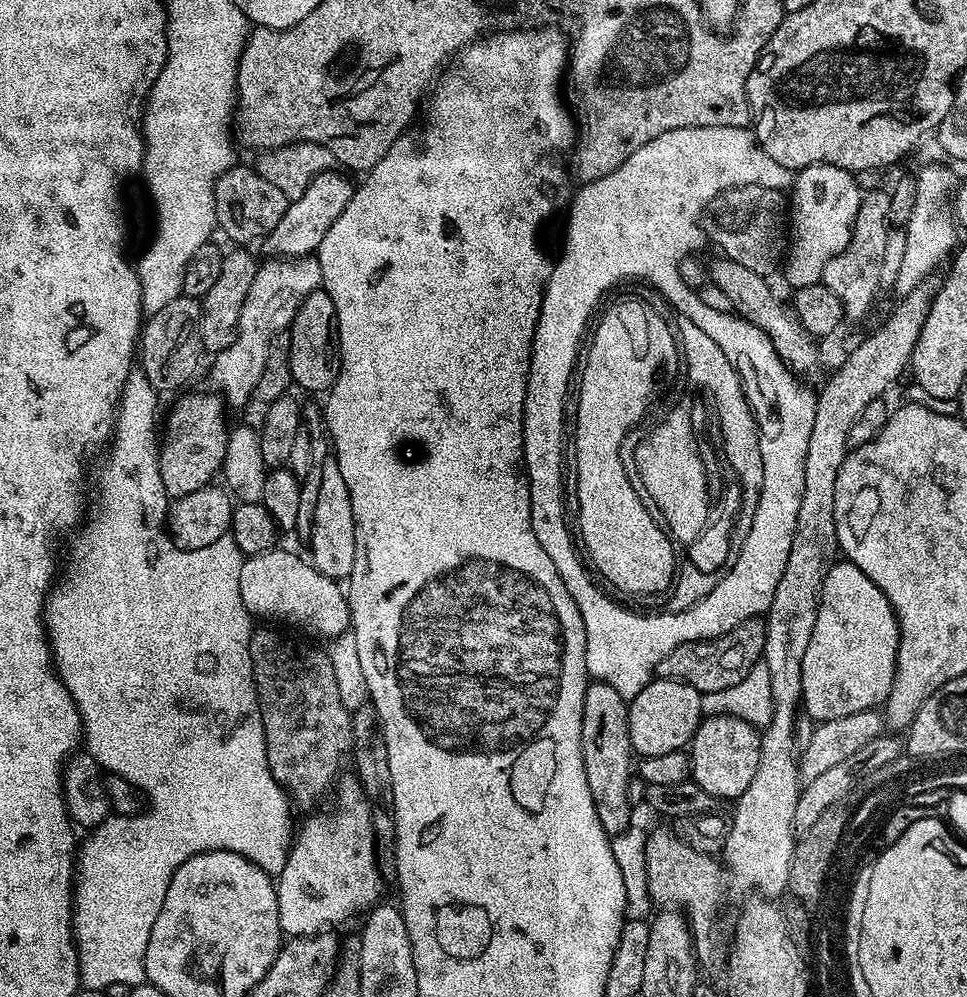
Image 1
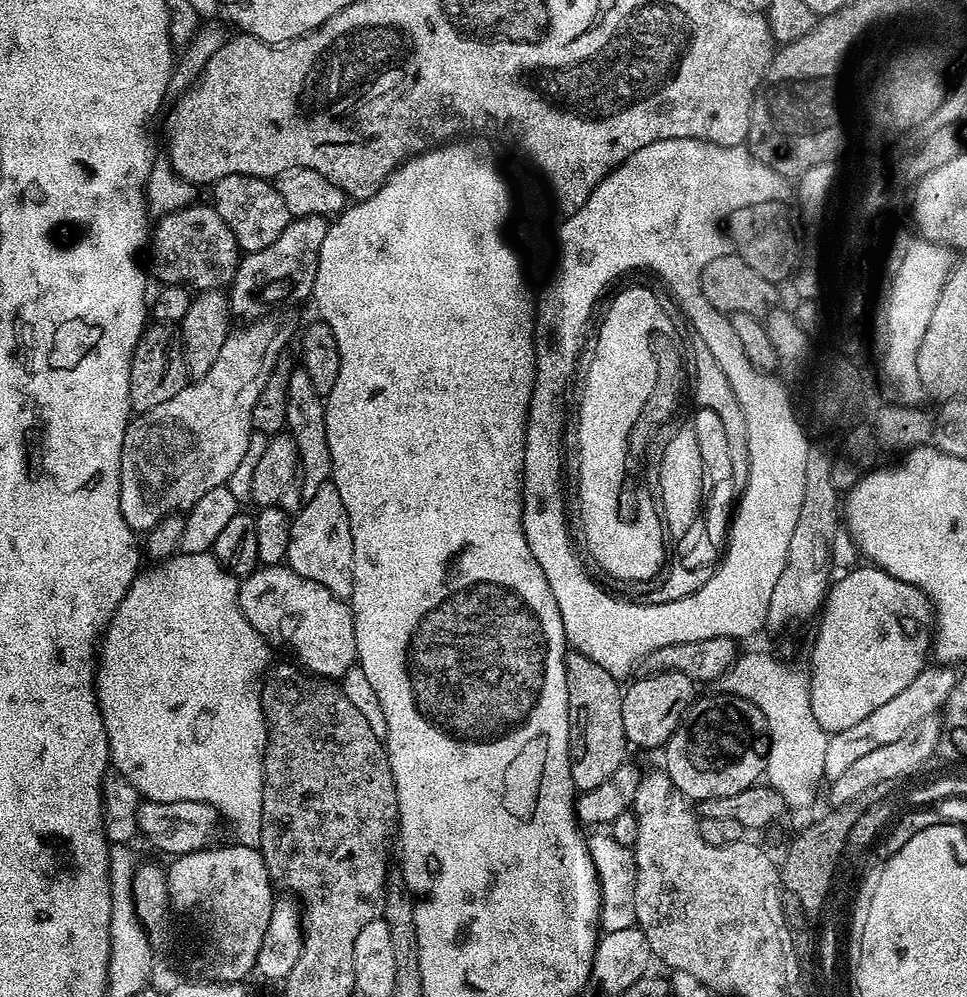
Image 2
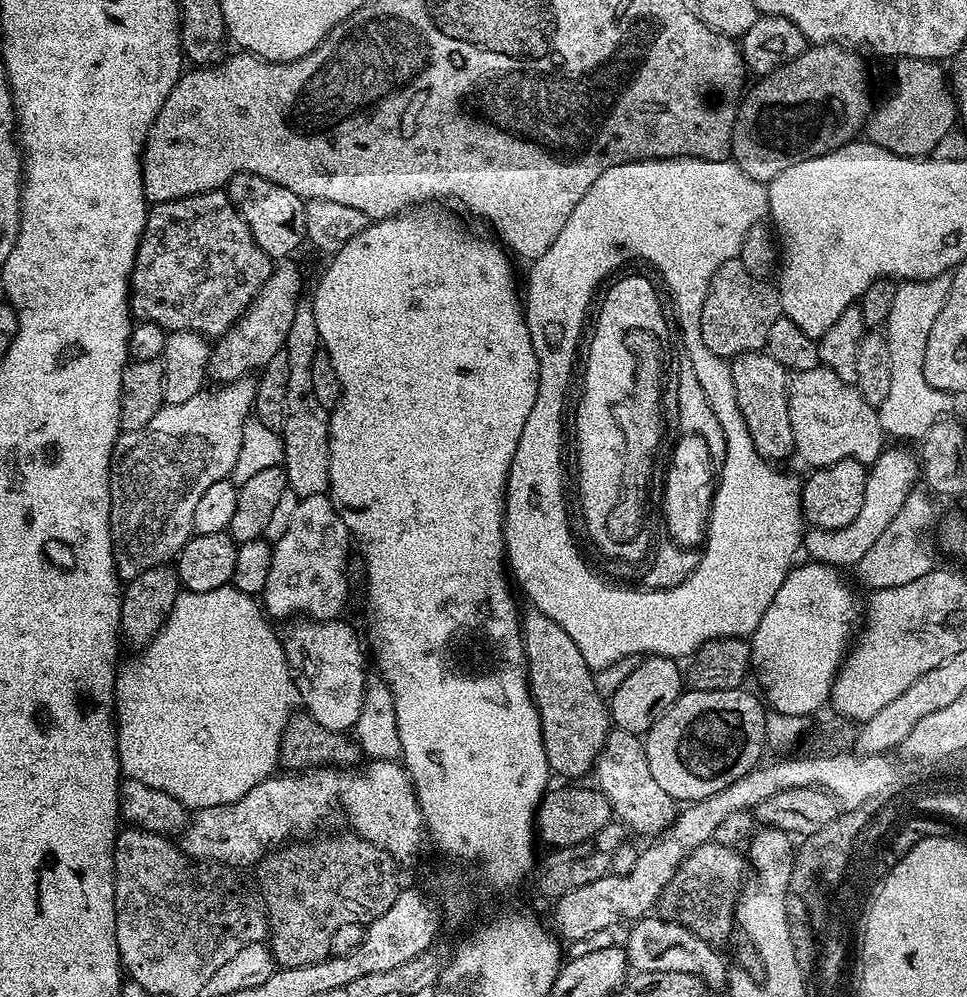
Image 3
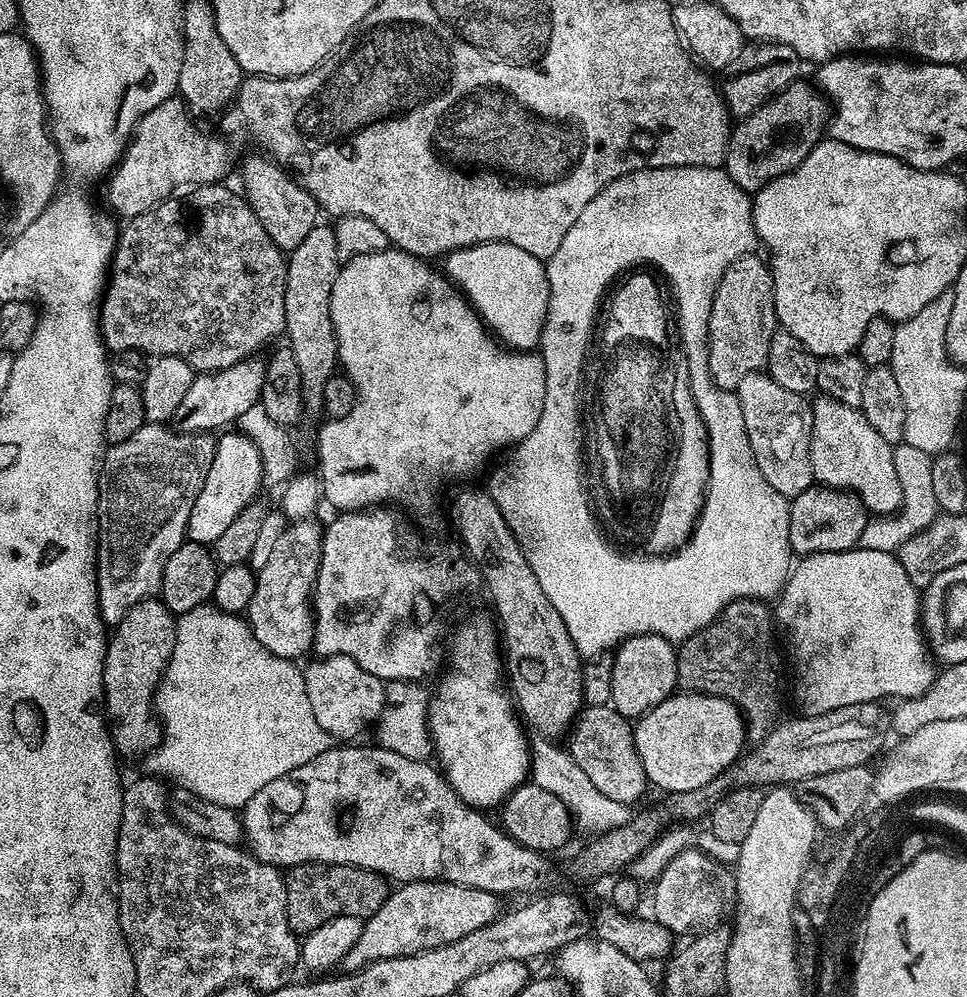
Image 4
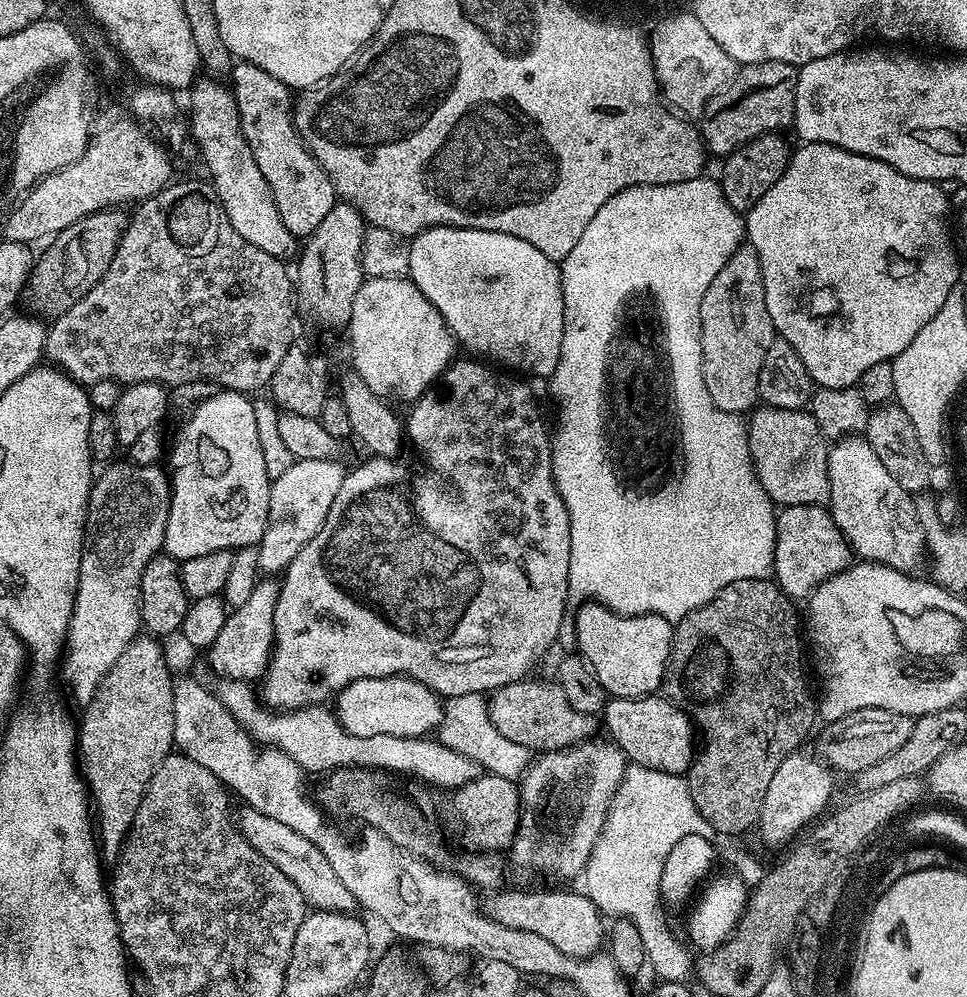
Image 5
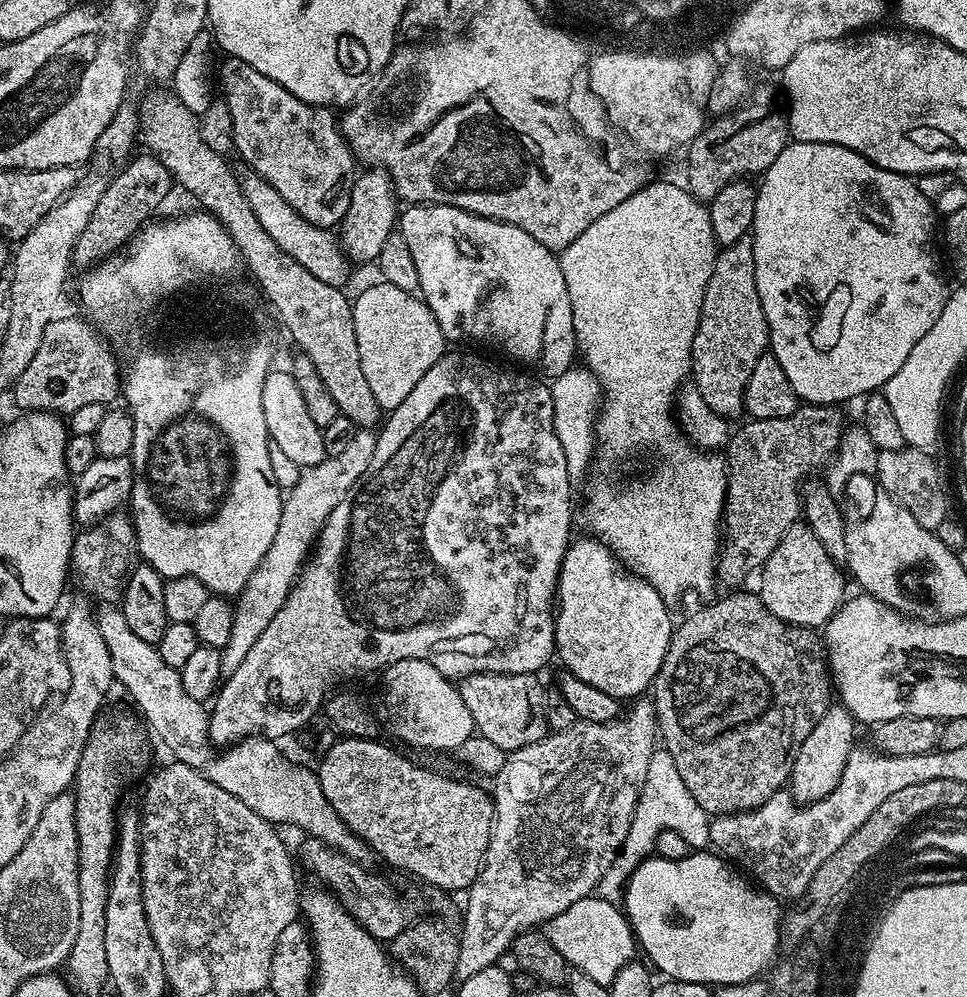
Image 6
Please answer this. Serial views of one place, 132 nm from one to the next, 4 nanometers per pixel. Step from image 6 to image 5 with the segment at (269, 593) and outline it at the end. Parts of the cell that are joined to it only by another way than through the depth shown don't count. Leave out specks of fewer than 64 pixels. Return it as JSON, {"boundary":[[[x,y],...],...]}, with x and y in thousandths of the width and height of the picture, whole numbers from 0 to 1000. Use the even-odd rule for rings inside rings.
{"boundary":[[[306,459],[293,475],[287,475],[287,479],[280,482],[277,523],[265,553],[270,575],[293,575],[299,564],[312,552],[312,548],[316,548],[316,544],[321,544],[321,540],[325,540],[325,536],[333,532],[333,524],[337,524],[337,516],[341,516],[341,508],[345,508],[350,487],[354,487],[358,476],[358,469],[350,462],[347,459]]]}

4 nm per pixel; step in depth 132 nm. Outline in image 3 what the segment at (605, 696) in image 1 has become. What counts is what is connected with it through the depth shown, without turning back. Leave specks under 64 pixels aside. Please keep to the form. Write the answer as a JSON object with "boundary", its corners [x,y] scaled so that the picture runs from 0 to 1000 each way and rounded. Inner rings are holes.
{"boundary":[[[546,612],[540,618],[540,633],[542,635],[542,652],[546,656],[546,684],[550,691],[550,701],[554,703],[554,711],[558,717],[560,728],[560,744],[567,760],[567,769],[572,775],[584,778],[584,783],[596,784],[599,778],[613,773],[616,763],[620,760],[620,753],[627,744],[631,733],[631,710],[626,699],[616,691],[616,680],[613,671],[606,668],[606,660],[602,660],[602,652],[565,616],[553,612]]]}

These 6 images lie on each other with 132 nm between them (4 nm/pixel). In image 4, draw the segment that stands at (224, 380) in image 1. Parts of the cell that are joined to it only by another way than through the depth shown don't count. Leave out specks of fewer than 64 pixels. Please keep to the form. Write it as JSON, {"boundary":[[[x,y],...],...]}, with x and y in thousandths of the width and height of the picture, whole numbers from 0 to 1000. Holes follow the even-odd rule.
{"boundary":[[[152,423],[135,439],[130,439],[130,443],[122,443],[109,452],[101,482],[103,503],[99,506],[99,591],[101,592],[103,620],[109,627],[119,628],[124,626],[126,620],[130,620],[130,616],[139,607],[160,599],[164,595],[170,565],[174,563],[176,556],[180,556],[180,552],[184,552],[184,548],[192,545],[196,512],[209,491],[209,483],[213,483],[213,475],[217,471],[217,463],[222,454],[223,441],[218,436],[210,433],[181,433],[177,428],[170,425],[155,425]]]}

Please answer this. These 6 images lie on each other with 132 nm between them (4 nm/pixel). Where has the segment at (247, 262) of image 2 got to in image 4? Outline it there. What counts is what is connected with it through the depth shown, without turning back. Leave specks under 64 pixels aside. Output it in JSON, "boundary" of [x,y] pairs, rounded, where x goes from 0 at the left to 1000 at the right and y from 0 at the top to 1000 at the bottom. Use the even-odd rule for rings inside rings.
{"boundary":[[[257,359],[242,367],[234,367],[234,371],[200,376],[196,391],[192,391],[192,396],[188,398],[184,411],[180,411],[176,422],[177,428],[182,433],[219,435],[222,434],[222,429],[232,431],[243,426],[250,419],[250,415],[259,411],[259,407],[269,404],[274,368],[272,360]]]}

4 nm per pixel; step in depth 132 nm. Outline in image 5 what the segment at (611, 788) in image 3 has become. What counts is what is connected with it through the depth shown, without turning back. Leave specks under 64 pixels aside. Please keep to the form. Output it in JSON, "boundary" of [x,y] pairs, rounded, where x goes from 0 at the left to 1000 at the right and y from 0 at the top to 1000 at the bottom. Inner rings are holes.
{"boundary":[[[543,680],[531,686],[524,686],[504,699],[506,723],[515,730],[520,739],[562,756],[573,754],[576,750],[588,750],[590,746],[601,746],[602,743],[611,742],[617,737],[618,722],[615,717],[599,715],[598,712],[592,711],[578,687],[570,681],[568,683],[550,681]]]}

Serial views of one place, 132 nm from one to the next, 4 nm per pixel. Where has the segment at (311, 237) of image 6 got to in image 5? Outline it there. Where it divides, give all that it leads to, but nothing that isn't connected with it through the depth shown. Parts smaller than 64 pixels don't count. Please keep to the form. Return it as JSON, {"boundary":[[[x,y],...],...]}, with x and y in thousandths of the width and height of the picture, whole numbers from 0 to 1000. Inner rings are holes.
{"boundary":[[[207,78],[200,83],[196,95],[199,143],[202,144],[206,155],[211,155],[211,164],[215,168],[214,180],[234,219],[238,219],[238,227],[242,227],[242,231],[246,231],[246,235],[250,235],[250,239],[259,243],[259,247],[267,247],[267,251],[275,251],[275,255],[298,259],[302,252],[307,252],[308,241],[300,235],[300,231],[296,231],[296,226],[287,215],[287,207],[283,205],[279,183],[275,183],[271,171],[267,171],[267,162],[263,162],[263,154],[259,154],[259,146],[254,146],[254,138],[248,129],[246,106],[239,87],[226,80]]]}

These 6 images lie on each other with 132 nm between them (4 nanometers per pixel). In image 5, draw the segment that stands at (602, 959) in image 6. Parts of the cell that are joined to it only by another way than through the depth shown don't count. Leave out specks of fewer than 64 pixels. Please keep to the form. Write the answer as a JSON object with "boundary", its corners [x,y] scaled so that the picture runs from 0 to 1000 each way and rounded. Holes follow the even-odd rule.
{"boundary":[[[513,893],[498,907],[501,918],[527,933],[548,933],[556,941],[565,941],[575,953],[590,959],[594,963],[604,963],[617,958],[627,943],[627,923],[603,894],[596,895],[517,895]]]}

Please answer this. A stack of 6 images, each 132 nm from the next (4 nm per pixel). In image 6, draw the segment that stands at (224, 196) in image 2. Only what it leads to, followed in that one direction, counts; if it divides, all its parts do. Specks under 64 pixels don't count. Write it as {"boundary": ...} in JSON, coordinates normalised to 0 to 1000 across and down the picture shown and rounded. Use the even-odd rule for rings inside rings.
{"boundary":[[[238,55],[231,57],[232,61],[225,64],[225,88],[230,91],[230,99],[234,102],[234,106],[238,110],[238,118],[242,122],[242,142],[244,143],[243,151],[248,152],[248,156],[257,164],[260,172],[266,177],[270,177],[279,187],[283,187],[283,191],[287,191],[287,195],[292,195],[292,199],[296,199],[296,203],[300,203],[300,207],[304,207],[304,211],[308,211],[308,215],[312,215],[312,219],[316,219],[316,223],[325,223],[334,229],[346,230],[355,221],[358,211],[362,207],[362,195],[366,191],[366,183],[370,176],[370,161],[364,155],[362,146],[358,142],[358,138],[352,133],[352,126],[349,117],[342,116],[340,109],[335,106],[326,104],[317,104],[312,102],[304,94],[300,94],[300,90],[296,90],[296,86],[292,86],[287,82],[283,82],[283,78],[275,78],[275,74],[271,74],[267,70],[263,70],[263,66],[259,66],[254,62],[250,62],[250,58],[242,58]]]}

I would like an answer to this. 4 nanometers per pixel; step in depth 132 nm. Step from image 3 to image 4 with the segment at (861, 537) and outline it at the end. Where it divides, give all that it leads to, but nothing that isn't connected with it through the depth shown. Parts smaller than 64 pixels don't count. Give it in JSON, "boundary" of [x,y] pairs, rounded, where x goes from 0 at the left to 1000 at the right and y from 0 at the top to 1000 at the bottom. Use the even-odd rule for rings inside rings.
{"boundary":[[[931,443],[923,448],[922,459],[931,487],[932,509],[928,518],[906,518],[899,521],[888,544],[890,550],[926,555],[931,547],[934,547],[945,535],[958,531],[971,517],[972,511],[964,490],[963,454]]]}

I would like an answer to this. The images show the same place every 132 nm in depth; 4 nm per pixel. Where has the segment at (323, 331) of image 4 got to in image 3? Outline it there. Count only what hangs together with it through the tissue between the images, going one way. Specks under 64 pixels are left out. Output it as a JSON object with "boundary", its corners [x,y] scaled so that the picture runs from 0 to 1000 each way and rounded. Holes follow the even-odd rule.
{"boundary":[[[311,303],[300,326],[296,352],[300,359],[300,384],[296,387],[296,419],[292,430],[294,459],[292,468],[298,476],[298,488],[311,499],[333,497],[340,492],[341,443],[339,442],[340,410],[329,403],[325,395],[325,382],[321,371],[325,359],[332,352],[333,342],[329,335],[329,323],[325,323],[322,304]]]}

